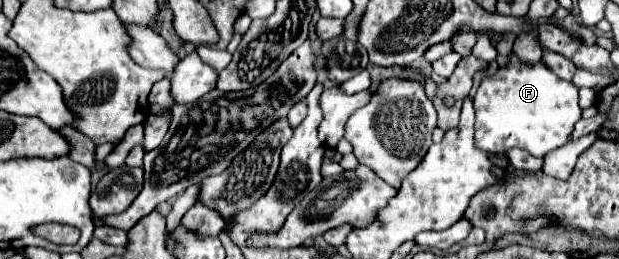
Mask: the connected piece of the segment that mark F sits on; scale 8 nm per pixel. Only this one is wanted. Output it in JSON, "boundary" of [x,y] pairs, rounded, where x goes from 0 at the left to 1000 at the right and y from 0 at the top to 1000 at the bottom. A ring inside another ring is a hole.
{"boundary":[[[830,208],[817,263],[808,263],[805,286],[785,293],[766,371],[769,417],[769,564],[775,579],[808,595],[824,571],[847,571],[856,595],[879,610],[885,587],[911,564],[921,541],[927,479],[940,456],[940,417],[934,402],[934,340],[924,317],[901,301],[882,263],[879,239],[847,247]]]}

